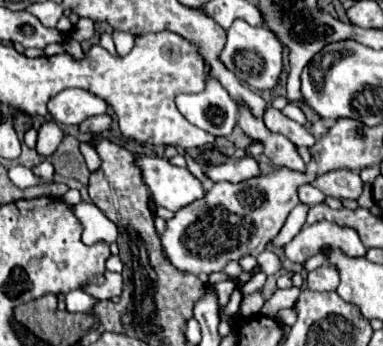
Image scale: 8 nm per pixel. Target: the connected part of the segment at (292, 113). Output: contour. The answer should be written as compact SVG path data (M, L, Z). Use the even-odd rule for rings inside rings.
M290 102L288 104L289 105L286 105L282 109L282 113L288 118L298 122L299 124L304 125L307 120L301 109L295 103ZM291 104L295 104L295 105L291 105Z

